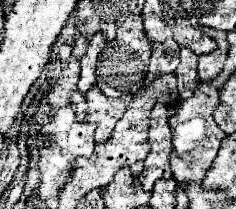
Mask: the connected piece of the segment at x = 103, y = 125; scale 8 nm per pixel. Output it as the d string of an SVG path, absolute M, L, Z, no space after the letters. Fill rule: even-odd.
M92 86L86 92L86 100L88 100L86 120L98 124L96 142L108 140L108 136L112 134L116 122L122 118L122 112L126 110L126 104L132 96L122 96L122 98L106 98L98 86ZM122 98L126 98L126 100L122 100Z

